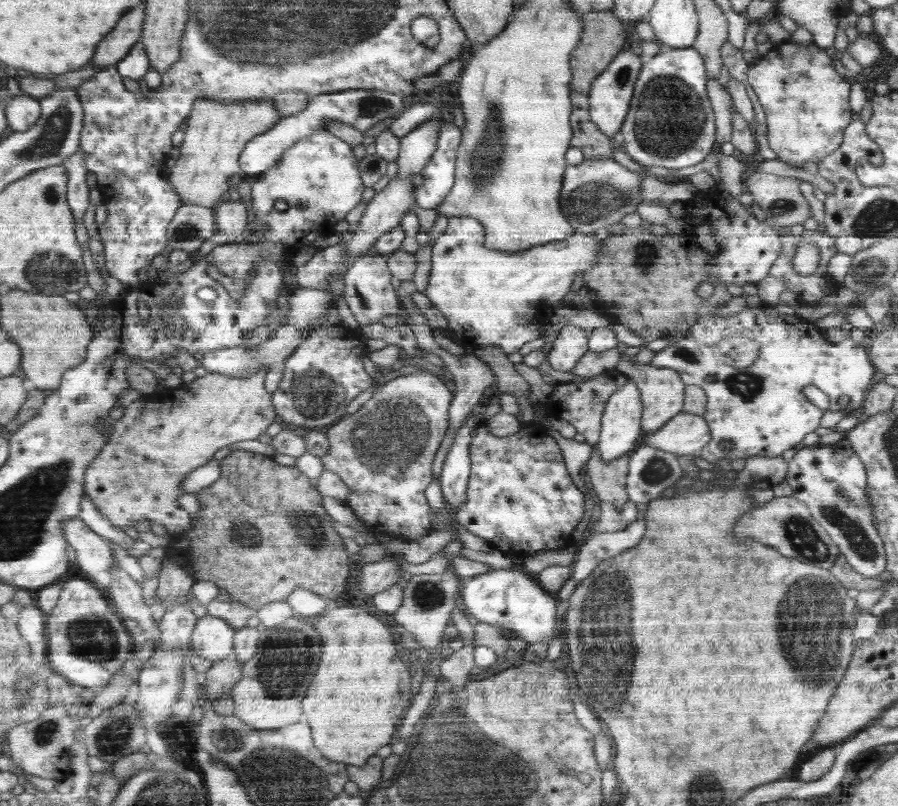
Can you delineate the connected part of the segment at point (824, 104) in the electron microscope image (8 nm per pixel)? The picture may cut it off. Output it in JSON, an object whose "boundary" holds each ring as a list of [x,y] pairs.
{"boundary":[[[791,41],[776,45],[762,55],[757,64],[750,65],[747,81],[765,112],[768,144],[776,152],[776,159],[800,168],[808,160],[817,163],[826,158],[845,140],[845,130],[852,122],[852,109],[848,104],[851,86],[832,68],[832,60],[824,48],[814,42],[806,46]]]}

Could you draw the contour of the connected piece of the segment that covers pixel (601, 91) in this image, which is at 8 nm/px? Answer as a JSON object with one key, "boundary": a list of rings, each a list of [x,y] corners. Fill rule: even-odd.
{"boundary":[[[634,50],[620,51],[614,61],[594,80],[590,95],[590,118],[604,133],[614,137],[621,130],[625,118],[631,109],[633,90],[636,88],[637,78],[641,74],[642,55]]]}

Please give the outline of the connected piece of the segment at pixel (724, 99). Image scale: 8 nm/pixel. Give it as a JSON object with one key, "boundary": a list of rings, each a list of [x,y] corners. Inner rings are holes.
{"boundary":[[[708,78],[708,96],[716,114],[716,140],[720,144],[732,140],[734,114],[736,107],[727,87],[722,87],[716,78]]]}

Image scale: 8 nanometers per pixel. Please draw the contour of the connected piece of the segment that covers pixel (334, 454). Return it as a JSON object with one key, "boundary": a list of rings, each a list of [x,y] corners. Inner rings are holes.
{"boundary":[[[415,369],[406,376],[392,376],[390,381],[380,386],[354,414],[324,430],[329,440],[329,449],[320,458],[323,468],[335,472],[344,482],[344,486],[351,490],[347,498],[348,504],[354,514],[376,534],[386,533],[400,540],[420,541],[422,537],[435,531],[438,512],[432,510],[424,491],[434,482],[434,477],[440,478],[444,459],[456,434],[456,430],[446,430],[448,408],[452,406],[450,400],[452,394],[442,380],[438,380],[428,371]]]}

